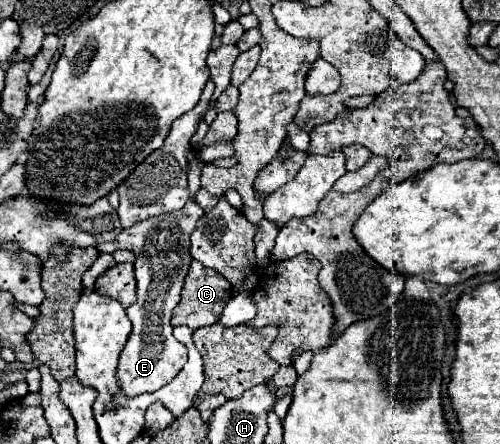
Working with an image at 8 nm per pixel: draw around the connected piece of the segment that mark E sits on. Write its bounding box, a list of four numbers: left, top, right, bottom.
[97,200,203,398]

